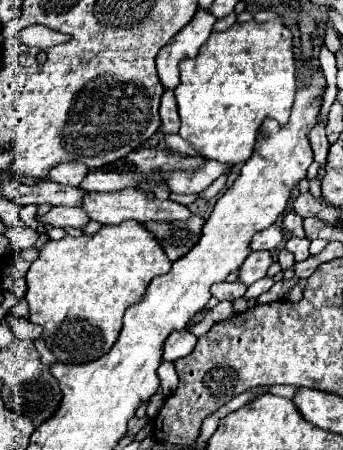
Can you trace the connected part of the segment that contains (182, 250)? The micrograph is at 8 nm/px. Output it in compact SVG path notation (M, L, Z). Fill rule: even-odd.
M191 216L189 220L179 220L179 222L147 222L145 228L151 230L161 248L165 250L165 254L169 256L171 262L179 260L181 256L187 254L187 250L191 250L201 236L205 218L201 216Z

